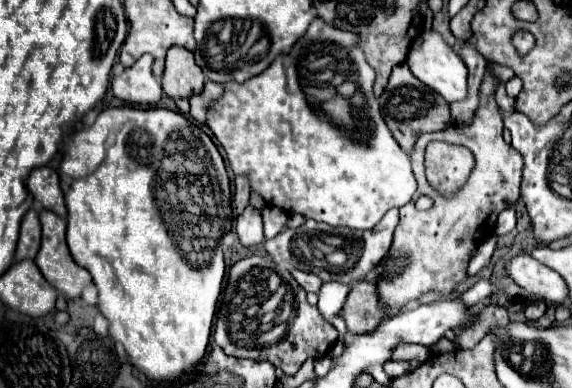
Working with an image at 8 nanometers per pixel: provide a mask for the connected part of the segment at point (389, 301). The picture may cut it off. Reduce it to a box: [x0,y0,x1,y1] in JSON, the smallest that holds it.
[377,70,523,314]

